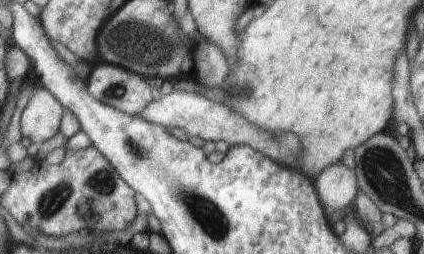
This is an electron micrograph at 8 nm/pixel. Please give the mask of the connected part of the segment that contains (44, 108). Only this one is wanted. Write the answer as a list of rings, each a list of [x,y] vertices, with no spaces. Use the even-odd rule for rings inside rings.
[[[42,86],[36,89],[20,119],[22,136],[40,146],[60,132],[60,123],[67,112],[46,89]]]

